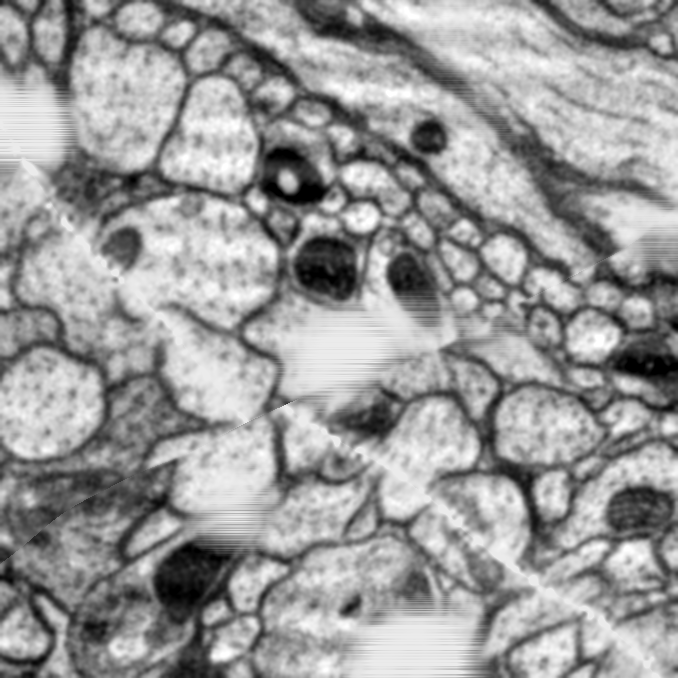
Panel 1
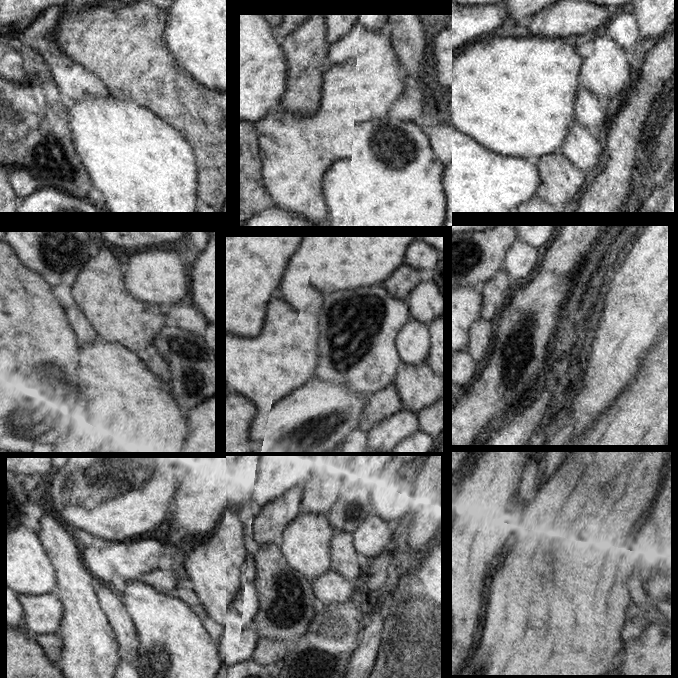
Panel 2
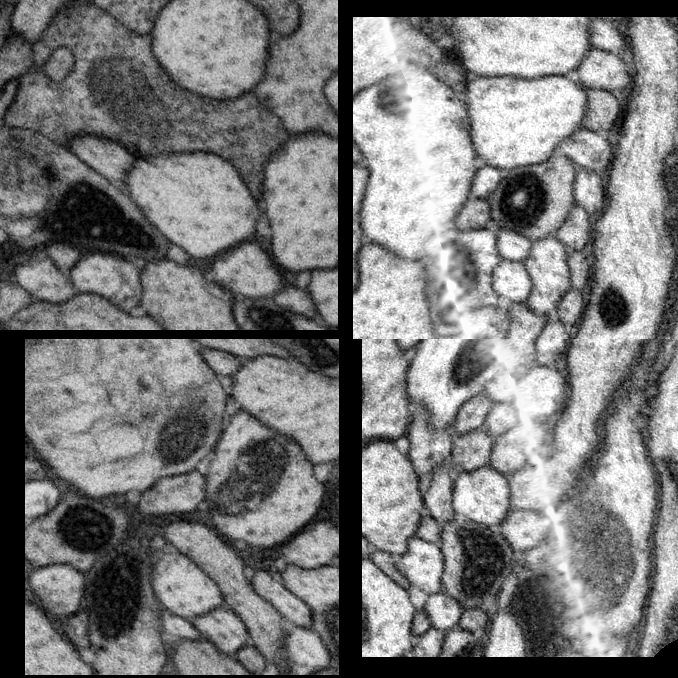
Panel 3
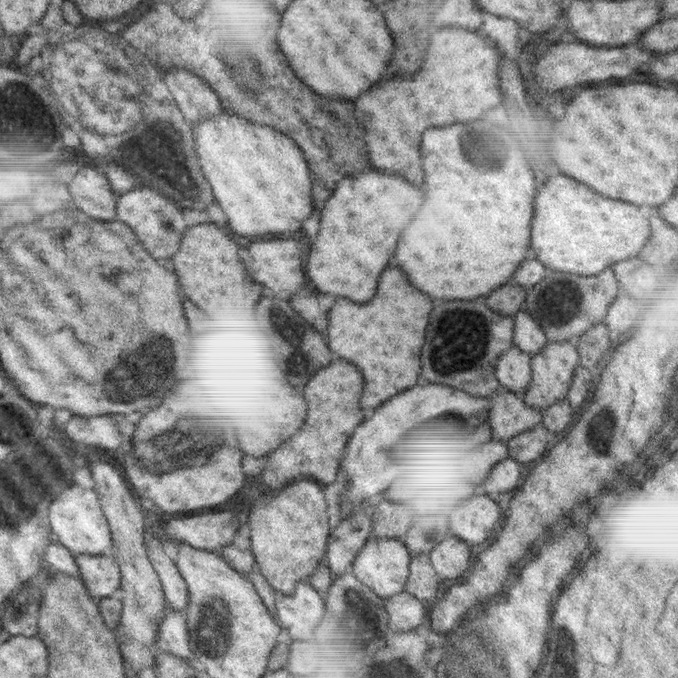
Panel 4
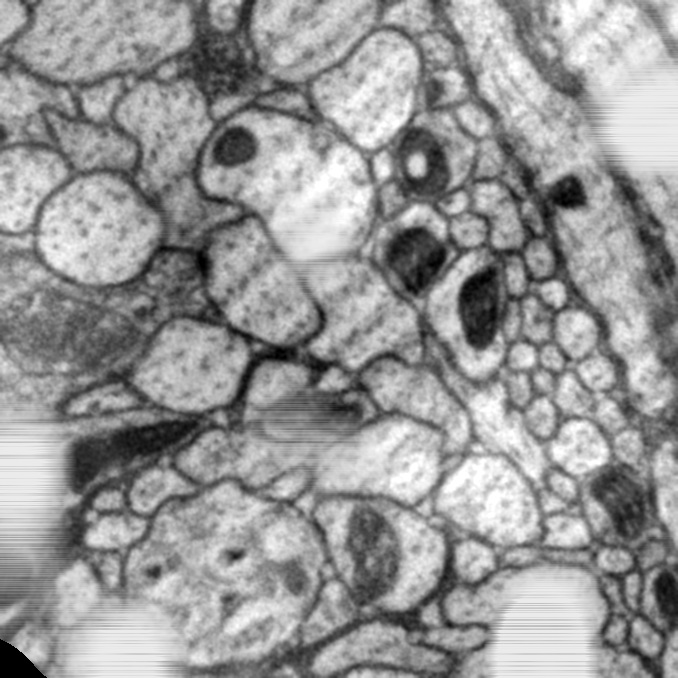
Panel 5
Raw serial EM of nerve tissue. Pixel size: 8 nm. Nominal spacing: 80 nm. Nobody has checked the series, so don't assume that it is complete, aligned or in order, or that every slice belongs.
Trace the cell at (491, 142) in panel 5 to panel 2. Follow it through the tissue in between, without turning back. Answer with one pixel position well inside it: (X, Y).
(495, 293)

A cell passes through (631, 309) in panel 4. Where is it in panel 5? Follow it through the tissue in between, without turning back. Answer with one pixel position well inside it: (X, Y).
(476, 119)

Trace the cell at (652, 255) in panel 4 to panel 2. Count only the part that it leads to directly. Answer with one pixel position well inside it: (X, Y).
(561, 179)

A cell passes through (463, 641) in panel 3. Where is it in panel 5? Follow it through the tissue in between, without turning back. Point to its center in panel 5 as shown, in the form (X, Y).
(665, 596)

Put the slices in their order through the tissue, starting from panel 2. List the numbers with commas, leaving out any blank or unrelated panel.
2, 4, 3, 1, 5

